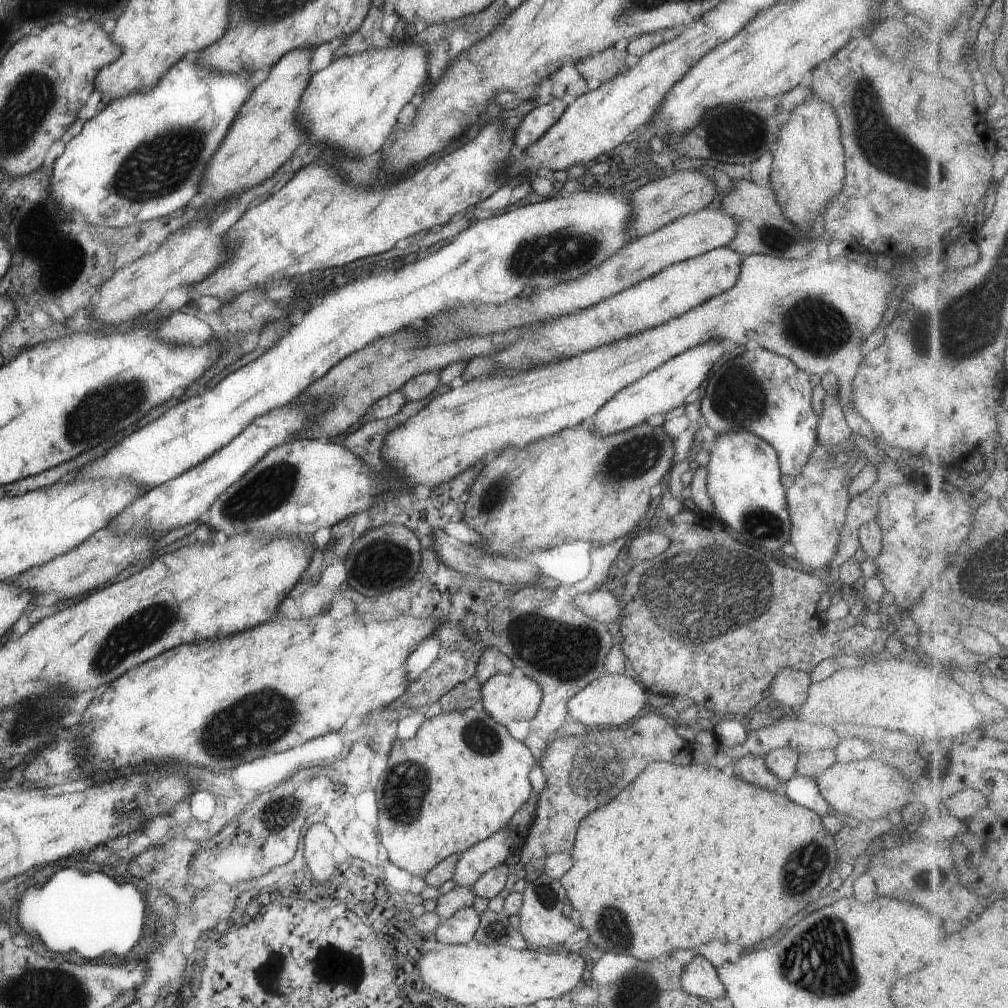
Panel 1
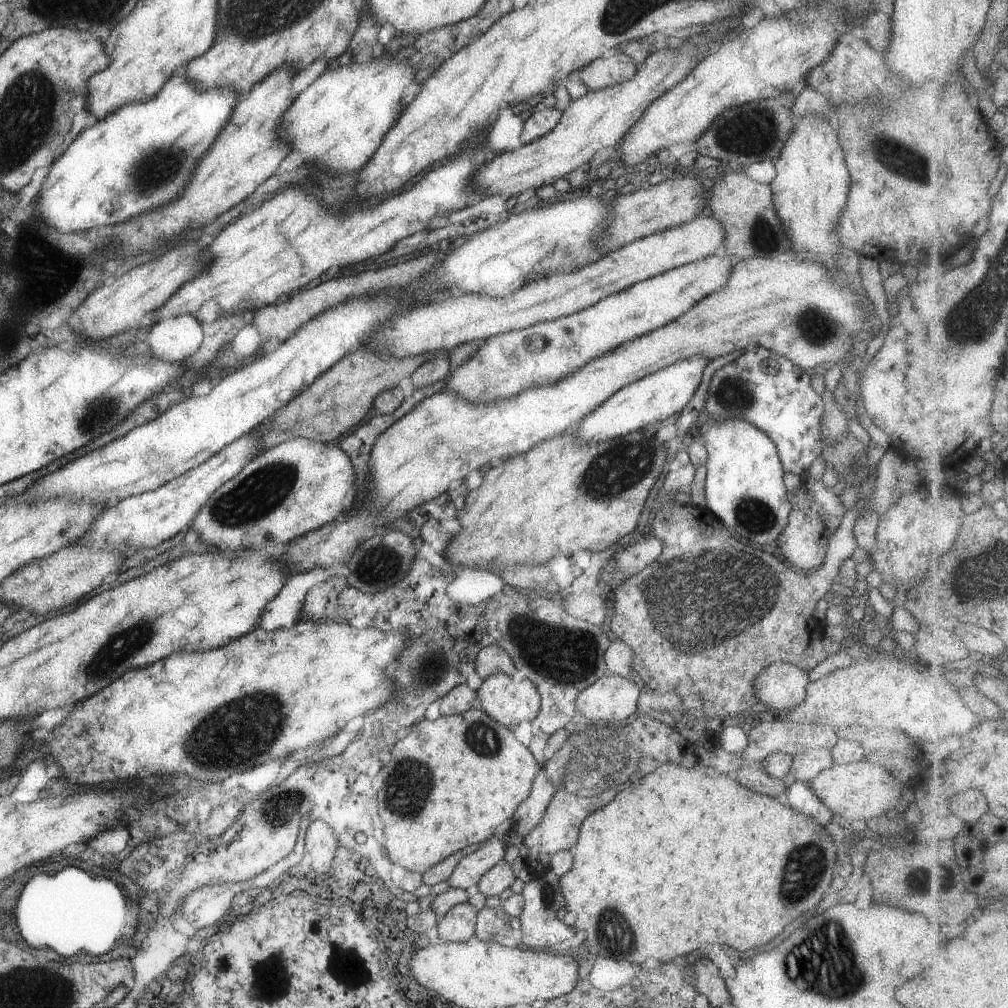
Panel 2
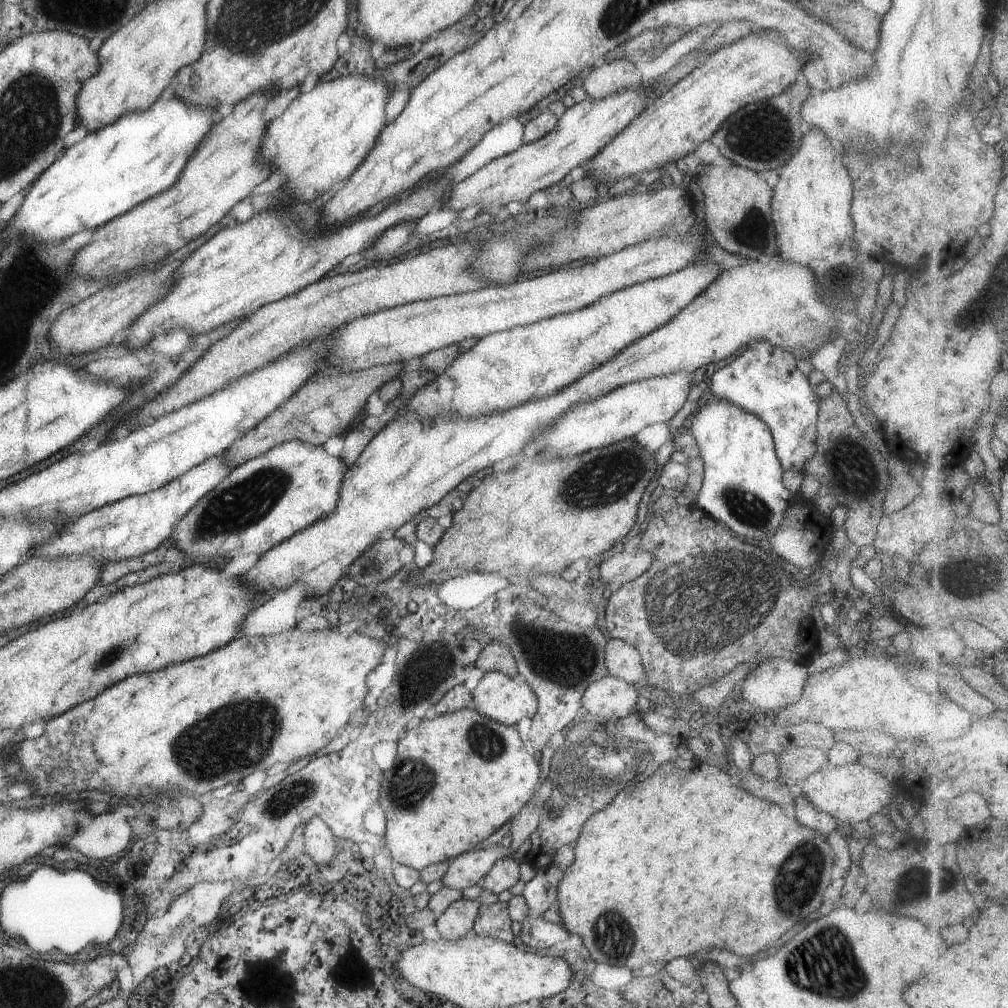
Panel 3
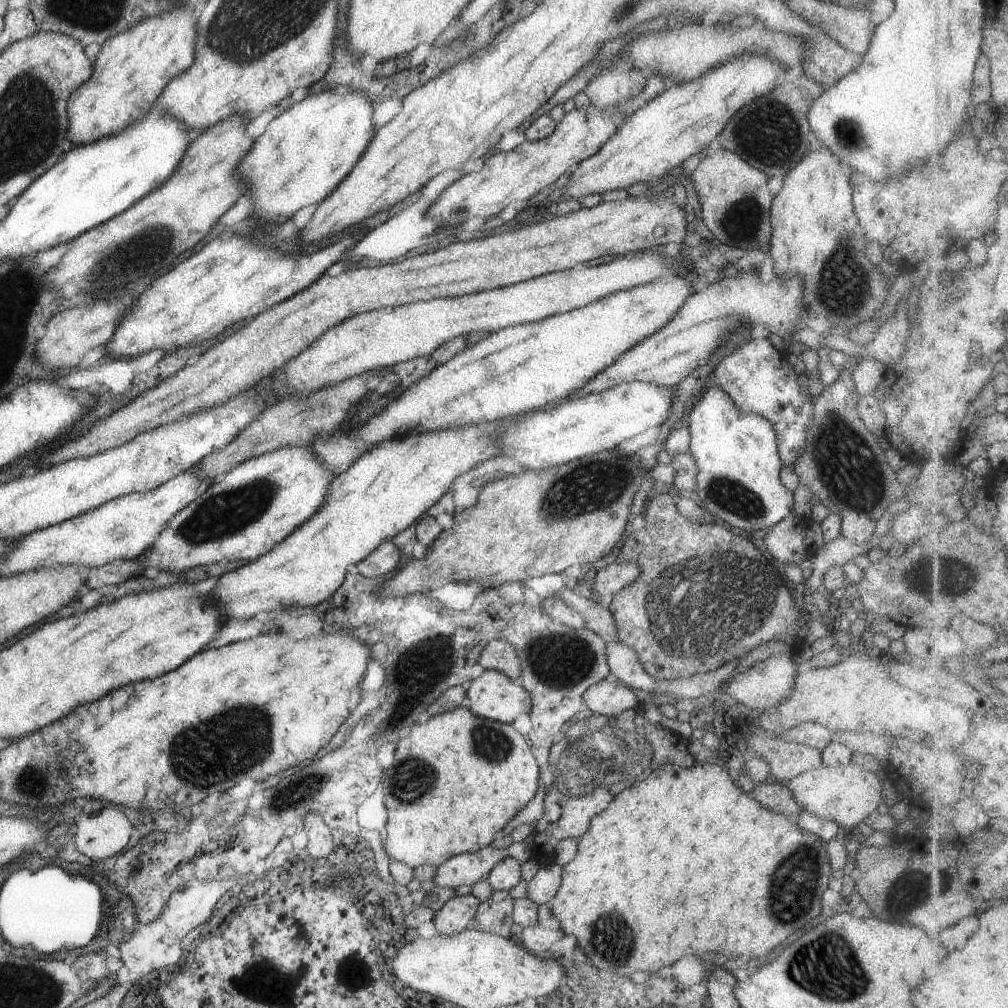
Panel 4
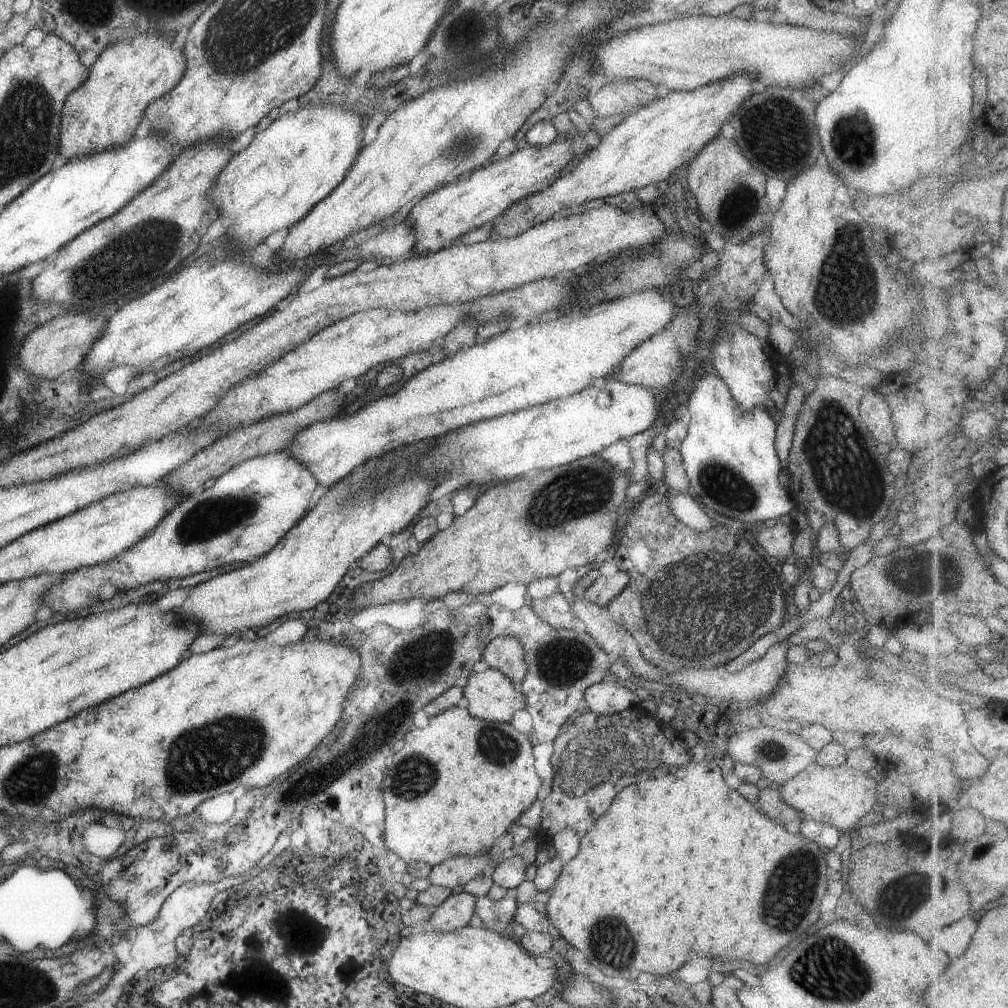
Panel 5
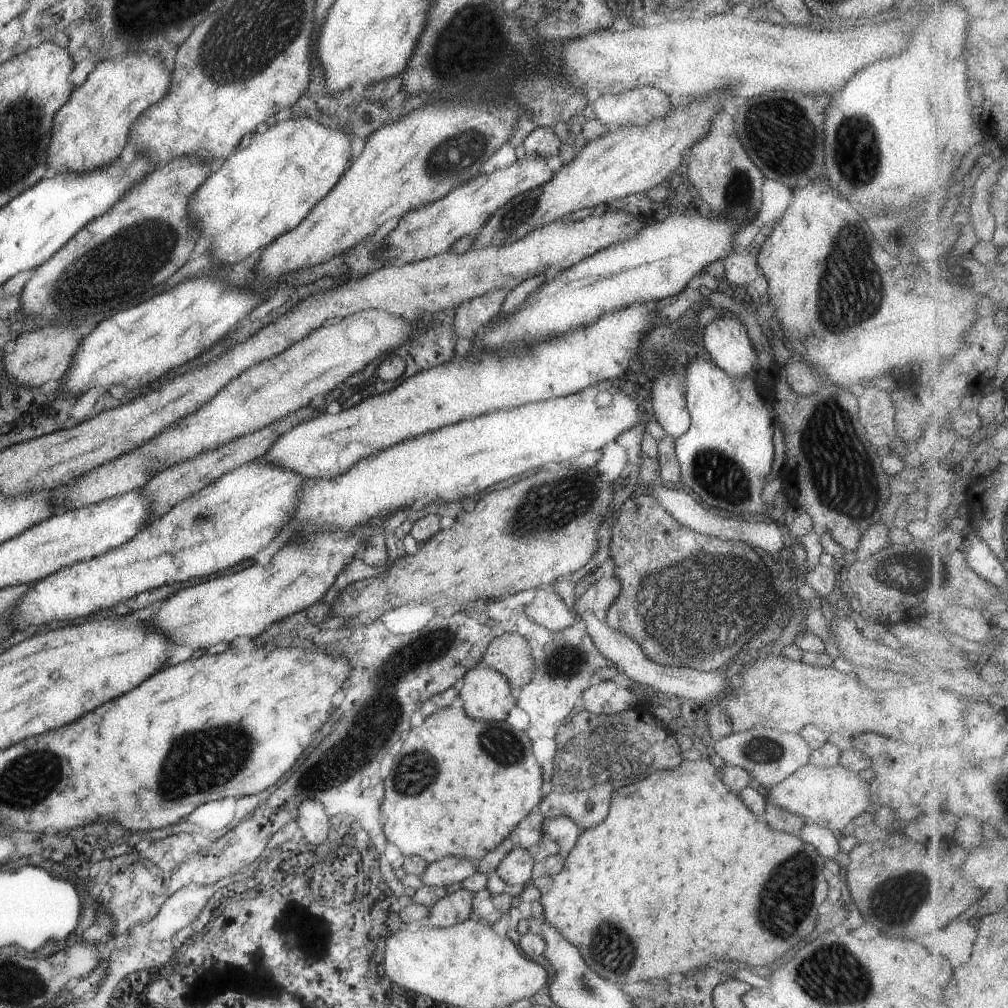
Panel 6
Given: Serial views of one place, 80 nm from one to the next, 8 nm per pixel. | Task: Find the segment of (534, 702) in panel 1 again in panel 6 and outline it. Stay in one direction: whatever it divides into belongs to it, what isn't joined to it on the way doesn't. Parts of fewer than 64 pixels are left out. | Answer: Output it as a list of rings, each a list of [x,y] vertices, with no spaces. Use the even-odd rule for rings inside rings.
[[[471,667],[462,676],[463,685],[458,691],[462,700],[462,709],[472,719],[482,721],[505,721],[509,709],[515,706],[515,699],[511,696],[506,678],[489,667]]]

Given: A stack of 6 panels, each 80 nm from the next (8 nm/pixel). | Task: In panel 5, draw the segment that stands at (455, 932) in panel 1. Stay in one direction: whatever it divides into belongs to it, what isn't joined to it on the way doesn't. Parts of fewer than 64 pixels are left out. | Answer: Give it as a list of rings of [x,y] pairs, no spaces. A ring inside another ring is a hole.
[[[469,893],[449,895],[431,911],[429,926],[433,931],[444,933],[465,926],[473,914],[475,901]]]

